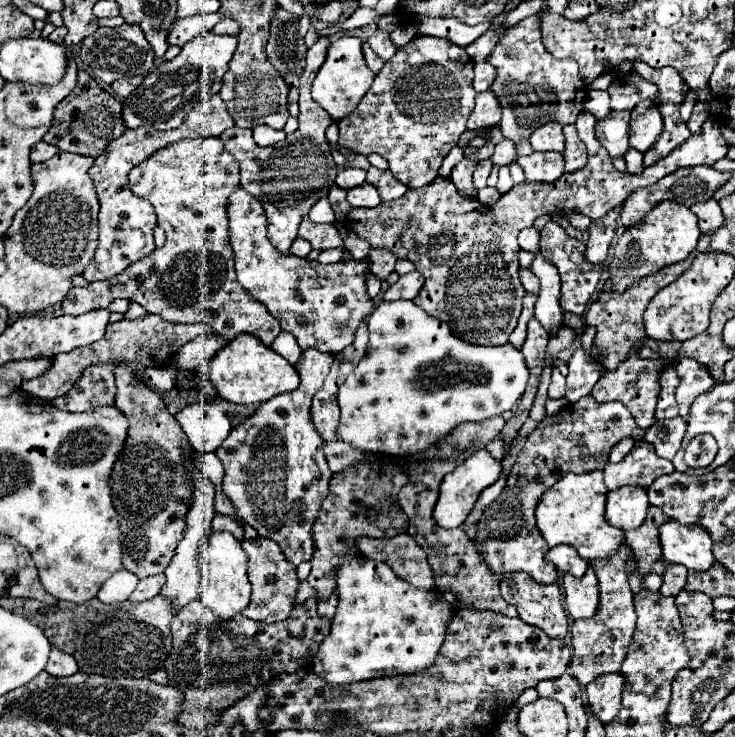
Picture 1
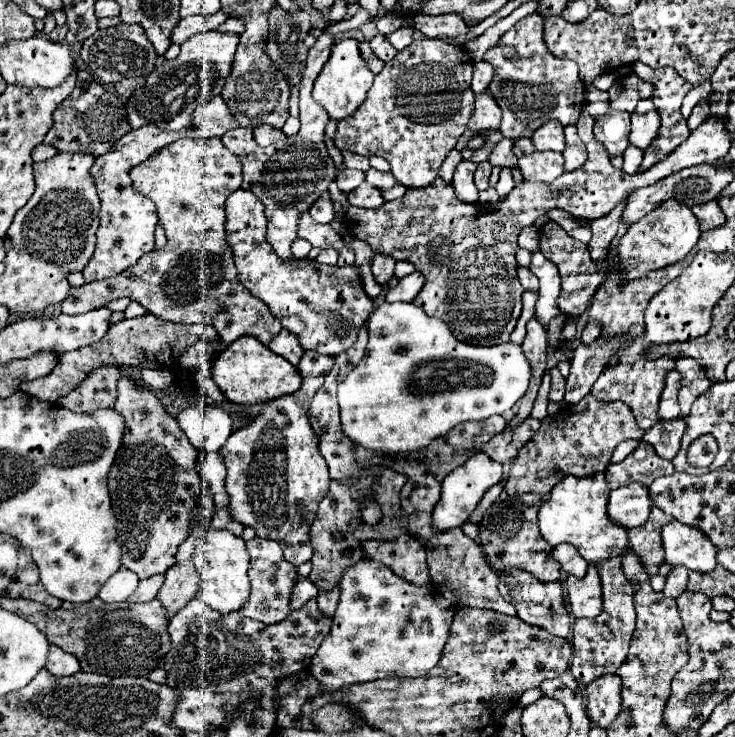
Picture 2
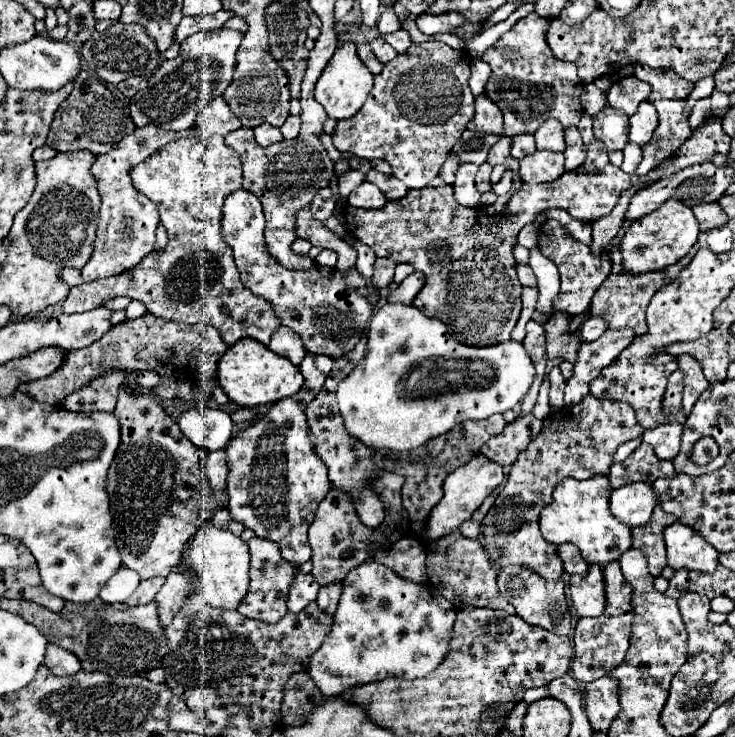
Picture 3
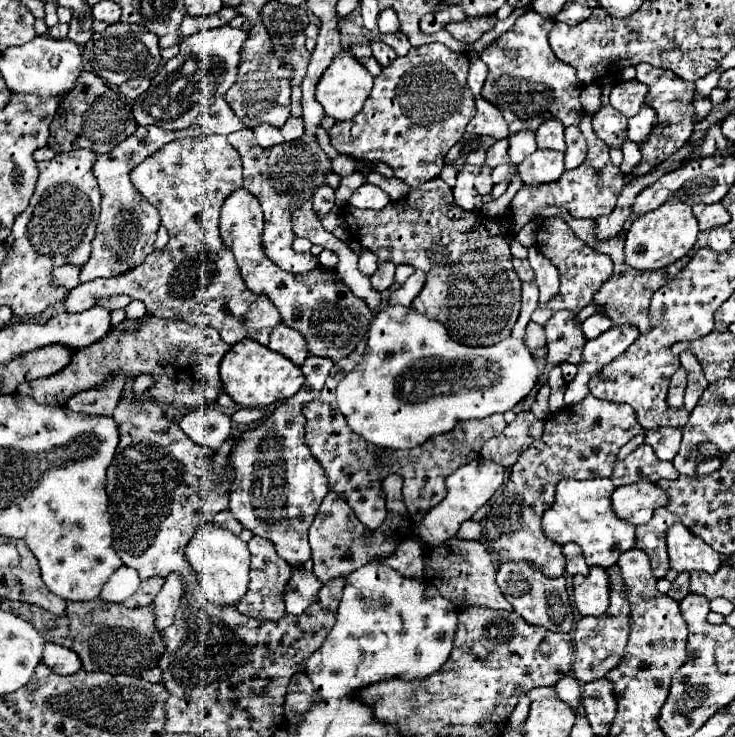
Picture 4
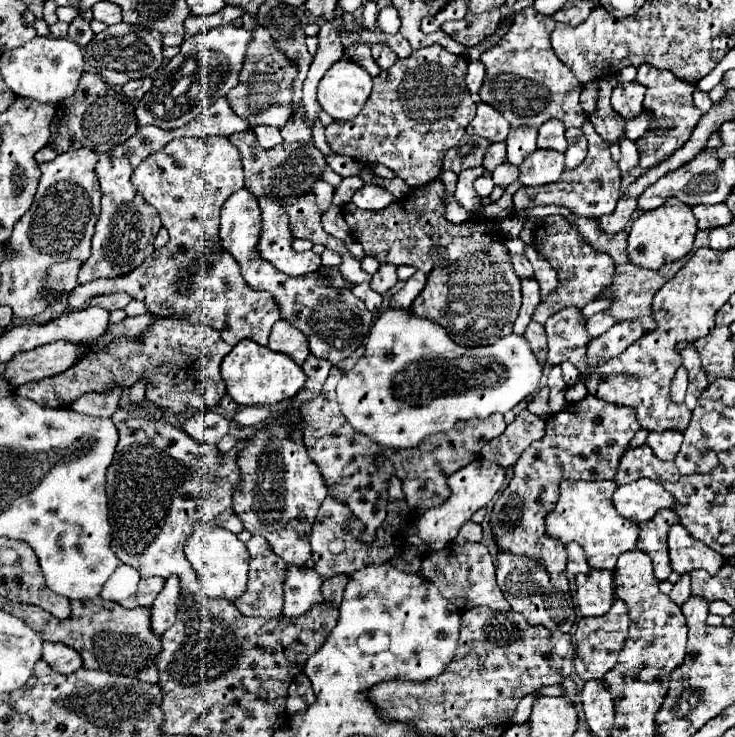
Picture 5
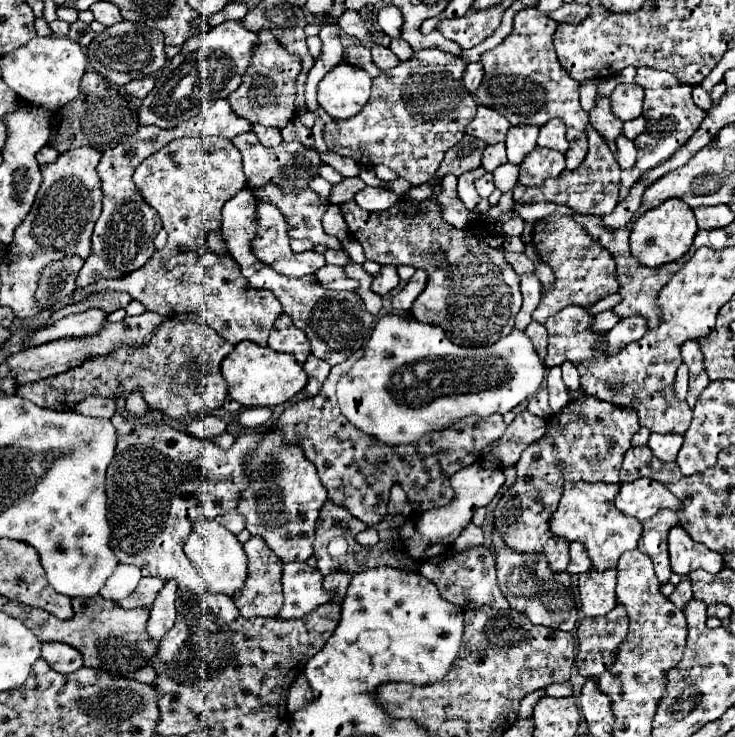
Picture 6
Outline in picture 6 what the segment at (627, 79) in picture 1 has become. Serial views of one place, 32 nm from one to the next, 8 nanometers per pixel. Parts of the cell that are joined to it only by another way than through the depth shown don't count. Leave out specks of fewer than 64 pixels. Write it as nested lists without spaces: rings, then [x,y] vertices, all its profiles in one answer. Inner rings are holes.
[[[618,84],[610,96],[612,100],[612,112],[620,120],[634,120],[642,114],[642,100],[644,100],[644,88],[636,84]]]

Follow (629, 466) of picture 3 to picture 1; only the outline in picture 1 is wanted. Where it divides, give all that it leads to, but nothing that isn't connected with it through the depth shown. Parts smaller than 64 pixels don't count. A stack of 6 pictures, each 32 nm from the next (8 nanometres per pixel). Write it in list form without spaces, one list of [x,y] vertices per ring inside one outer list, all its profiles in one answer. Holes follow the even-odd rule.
[[[636,440],[634,448],[626,454],[626,458],[618,464],[606,464],[604,468],[604,484],[608,490],[616,490],[620,486],[642,486],[648,488],[658,476],[674,472],[670,460],[656,456],[652,444],[646,440]]]

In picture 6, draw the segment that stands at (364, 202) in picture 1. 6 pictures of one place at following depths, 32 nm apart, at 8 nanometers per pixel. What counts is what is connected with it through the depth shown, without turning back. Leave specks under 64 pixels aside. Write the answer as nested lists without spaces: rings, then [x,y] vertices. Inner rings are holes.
[[[366,186],[364,190],[360,190],[356,196],[354,196],[354,202],[364,208],[364,210],[372,210],[372,212],[380,212],[380,210],[386,210],[390,208],[398,198],[394,196],[394,192],[386,190],[386,188],[372,188],[372,186]]]

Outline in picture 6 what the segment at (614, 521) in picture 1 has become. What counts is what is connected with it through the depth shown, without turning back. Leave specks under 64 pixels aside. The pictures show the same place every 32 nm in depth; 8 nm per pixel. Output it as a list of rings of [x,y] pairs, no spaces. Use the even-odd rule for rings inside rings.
[[[648,478],[620,484],[620,492],[616,494],[614,504],[624,516],[638,518],[640,522],[652,518],[662,508],[680,508],[680,500],[672,492],[668,492],[664,484]]]

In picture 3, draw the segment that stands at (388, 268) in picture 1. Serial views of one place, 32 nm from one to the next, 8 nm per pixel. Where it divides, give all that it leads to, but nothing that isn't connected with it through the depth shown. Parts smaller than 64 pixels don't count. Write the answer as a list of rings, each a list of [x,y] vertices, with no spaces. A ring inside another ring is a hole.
[[[376,258],[372,282],[376,288],[386,288],[394,278],[394,260],[390,258]]]

